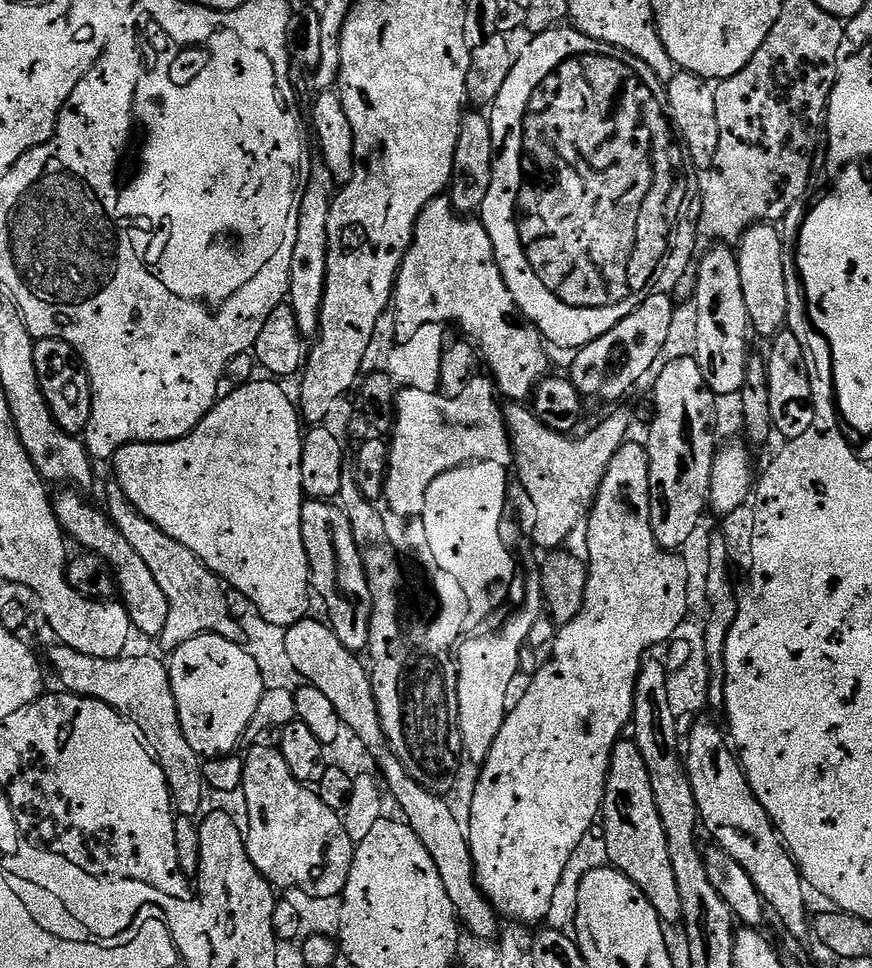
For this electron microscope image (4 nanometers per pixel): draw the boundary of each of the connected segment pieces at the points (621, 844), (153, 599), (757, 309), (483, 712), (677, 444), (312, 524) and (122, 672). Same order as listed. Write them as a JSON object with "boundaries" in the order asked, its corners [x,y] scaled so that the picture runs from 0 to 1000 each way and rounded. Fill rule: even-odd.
{"boundaries":[[[[712,763],[704,771],[697,792],[697,865],[690,876],[697,879],[696,892],[718,903],[725,902],[739,915],[741,928],[751,936],[752,941],[765,943],[781,929],[775,921],[773,895],[769,894],[768,878],[765,877],[765,862],[751,831],[747,800],[737,785],[733,771],[724,763]]],[[[73,508],[61,518],[65,542],[72,546],[75,553],[83,559],[89,560],[97,569],[110,571],[133,592],[133,607],[140,614],[142,626],[147,629],[148,638],[153,648],[174,659],[180,660],[189,649],[194,634],[193,620],[186,608],[181,605],[170,584],[164,581],[162,574],[154,570],[151,564],[136,551],[136,548],[127,540],[123,532],[114,526],[110,527],[96,519],[89,511],[83,508]]],[[[867,231],[847,249],[851,308],[856,308],[858,333],[864,344],[889,349],[904,331],[904,281],[899,278],[899,248],[885,231]]],[[[618,592],[606,597],[607,614],[601,624],[579,643],[571,657],[541,659],[525,669],[524,698],[526,709],[526,746],[531,776],[536,784],[554,790],[565,773],[567,763],[575,756],[585,729],[583,717],[596,690],[597,671],[602,670],[614,644],[625,635],[623,603]]],[[[797,370],[790,372],[775,372],[772,376],[766,376],[761,381],[756,381],[757,389],[752,393],[752,411],[750,410],[751,430],[745,441],[742,443],[743,455],[741,454],[741,462],[743,465],[743,480],[745,481],[745,531],[748,532],[748,546],[750,548],[750,556],[756,560],[758,566],[763,568],[780,568],[784,561],[792,556],[798,550],[798,544],[803,541],[803,536],[807,533],[807,525],[813,524],[814,513],[817,510],[817,478],[823,470],[823,462],[821,463],[821,417],[822,410],[818,409],[812,401],[810,390],[803,381],[803,374]]],[[[350,515],[346,523],[346,550],[349,557],[359,561],[374,560],[381,569],[381,579],[385,582],[385,592],[381,597],[385,601],[384,613],[389,617],[386,633],[404,632],[404,638],[396,637],[388,645],[390,655],[396,665],[407,676],[417,676],[422,673],[422,657],[424,655],[424,643],[427,642],[427,621],[429,608],[424,598],[424,592],[417,585],[414,563],[411,561],[411,554],[406,549],[406,542],[399,535],[399,530],[393,524],[386,523],[376,517]]],[[[64,667],[60,674],[60,690],[69,697],[75,707],[72,710],[79,716],[116,723],[161,752],[161,759],[193,807],[201,838],[208,844],[222,842],[236,819],[234,795],[231,782],[219,774],[206,752],[194,691],[189,685],[174,678],[150,676],[131,682],[114,682],[84,669]]]]}

